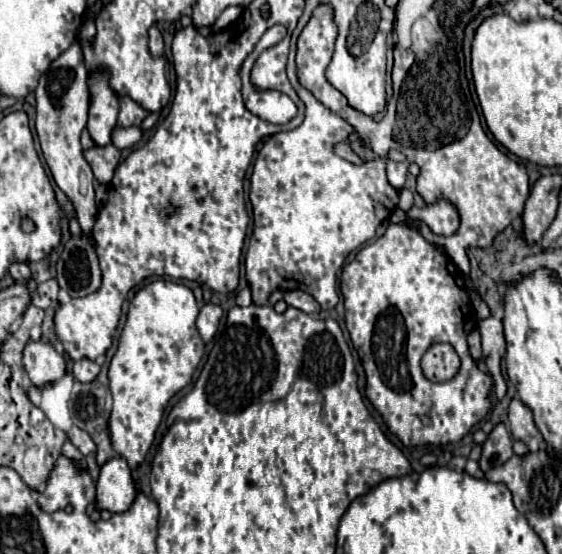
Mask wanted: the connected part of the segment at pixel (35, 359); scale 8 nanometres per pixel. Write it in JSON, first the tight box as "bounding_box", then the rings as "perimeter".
{"bounding_box":[23,339,65,387],"perimeter":[[[45,339],[33,341],[23,349],[23,365],[33,385],[43,387],[65,373],[65,357]]]}

